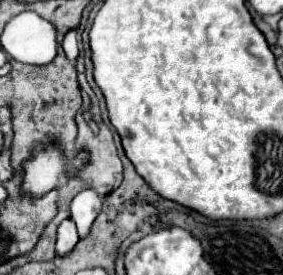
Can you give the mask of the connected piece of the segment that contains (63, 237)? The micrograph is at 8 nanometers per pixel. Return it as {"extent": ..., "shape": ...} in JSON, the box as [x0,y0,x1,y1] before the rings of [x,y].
{"extent":[56,219,78,255],"shape":[[[70,219],[62,221],[58,227],[58,237],[56,237],[56,255],[68,255],[74,245],[78,243],[78,233],[74,231],[74,223],[70,223]]]}

